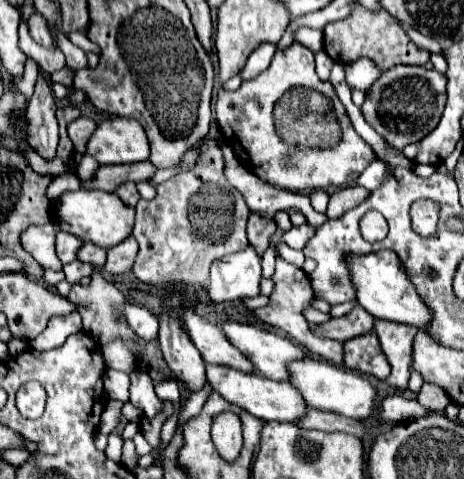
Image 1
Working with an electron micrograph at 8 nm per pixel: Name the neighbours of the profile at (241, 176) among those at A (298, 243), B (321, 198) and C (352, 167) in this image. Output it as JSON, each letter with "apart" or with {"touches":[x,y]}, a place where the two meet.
{"A":{"touches":[311,224]},"B":{"touches":[313,207]},"C":{"touches":[258,176]}}

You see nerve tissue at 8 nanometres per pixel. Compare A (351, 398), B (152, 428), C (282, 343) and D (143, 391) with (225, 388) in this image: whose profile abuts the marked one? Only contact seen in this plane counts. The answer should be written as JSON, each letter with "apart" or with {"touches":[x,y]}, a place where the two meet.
{"A":{"touches":[300,393]},"B":"apart","C":{"touches":[271,379]},"D":"apart"}

